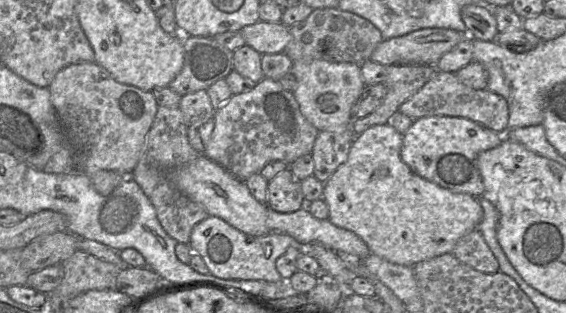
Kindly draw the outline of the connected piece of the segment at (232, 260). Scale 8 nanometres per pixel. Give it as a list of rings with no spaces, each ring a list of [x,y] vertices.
[[[209,215],[192,229],[189,245],[203,258],[209,273],[217,278],[277,282],[283,279],[276,269],[277,259],[298,243],[292,236],[280,232],[250,236],[225,220]]]

